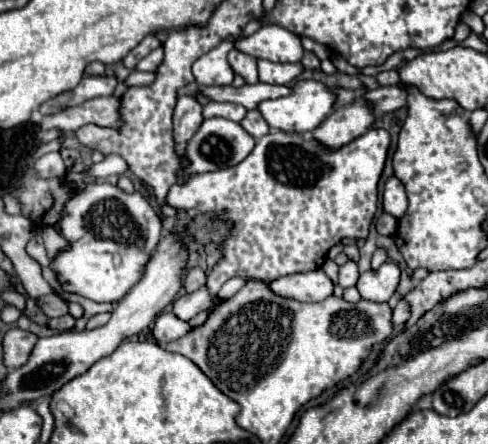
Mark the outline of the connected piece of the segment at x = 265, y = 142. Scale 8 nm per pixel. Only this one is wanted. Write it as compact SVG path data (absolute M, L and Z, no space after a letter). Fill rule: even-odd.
M370 128L366 134L358 136L356 140L352 140L350 144L342 146L340 150L328 150L324 148L322 144L318 144L316 140L304 140L300 138L298 134L288 134L288 132L276 132L274 134L266 134L260 138L260 142L254 146L254 150L248 154L246 160L242 160L240 164L232 166L232 168L222 168L222 170L216 170L216 172L206 172L206 174L194 174L192 178L188 178L184 184L174 184L168 194L166 194L166 202L174 208L200 208L202 212L216 212L220 214L222 220L232 220L234 222L234 230L230 234L230 238L226 240L226 244L222 244L220 248L224 250L224 258L214 266L214 270L208 274L208 280L206 280L206 288L212 296L218 294L220 286L228 280L228 278L234 278L234 276L242 276L242 278L250 278L250 280L262 280L262 282L272 282L274 278L280 278L280 276L286 276L286 274L300 274L300 272L312 272L312 270L318 270L324 260L326 260L326 254L332 246L336 246L342 238L366 238L368 236L368 230L370 230L370 224L372 224L372 218L374 218L374 212L376 212L376 200L378 200L378 180L380 180L380 174L384 170L384 162L386 162L386 154L388 154L388 146L390 146L390 134L386 130L380 130L380 128Z

